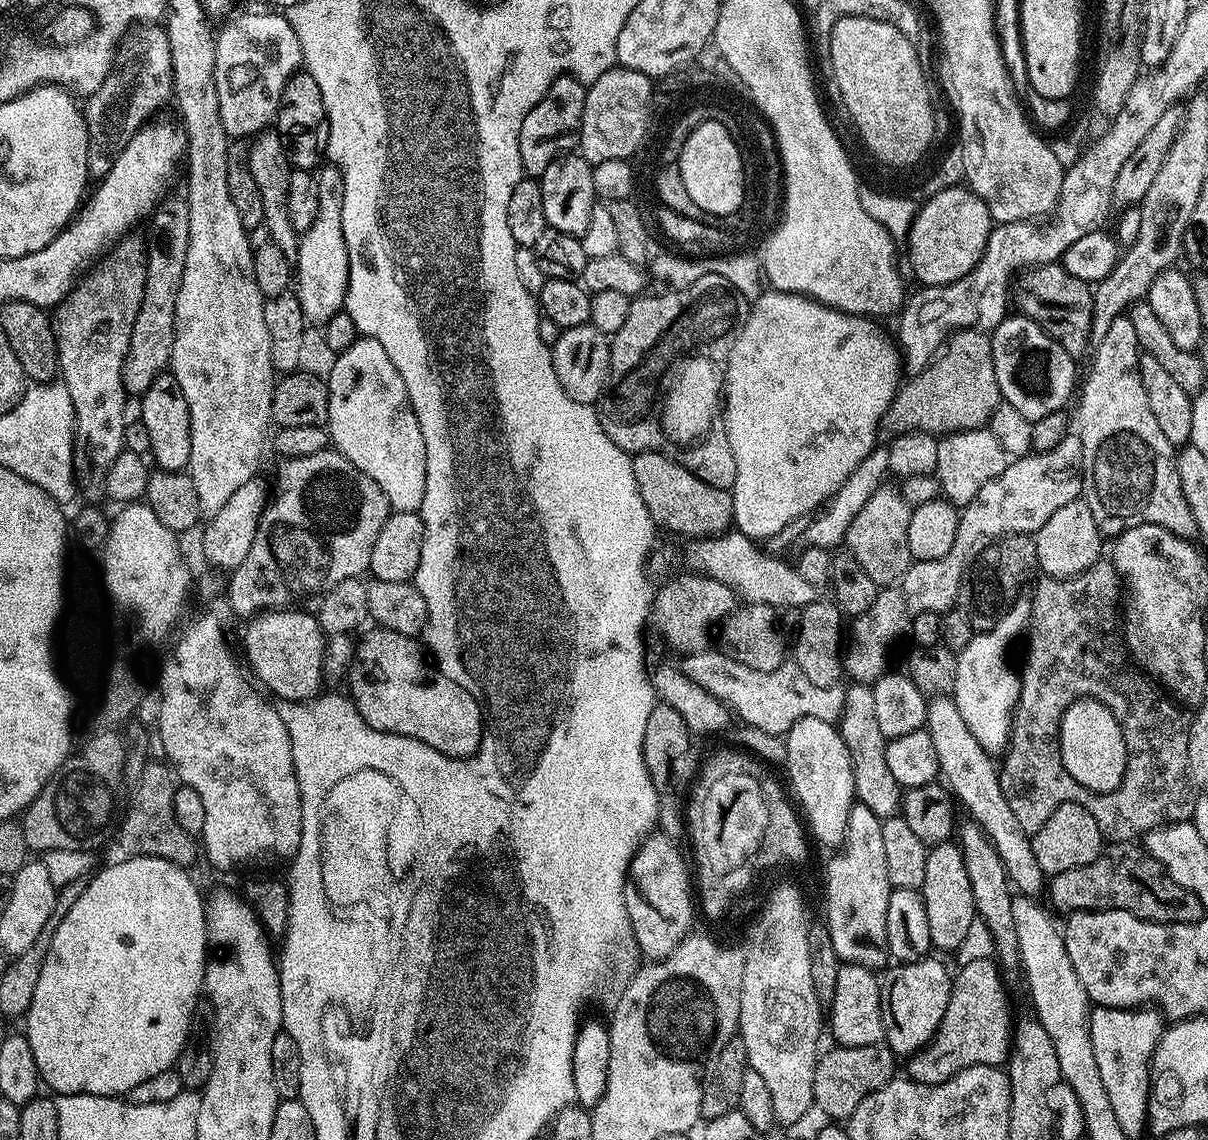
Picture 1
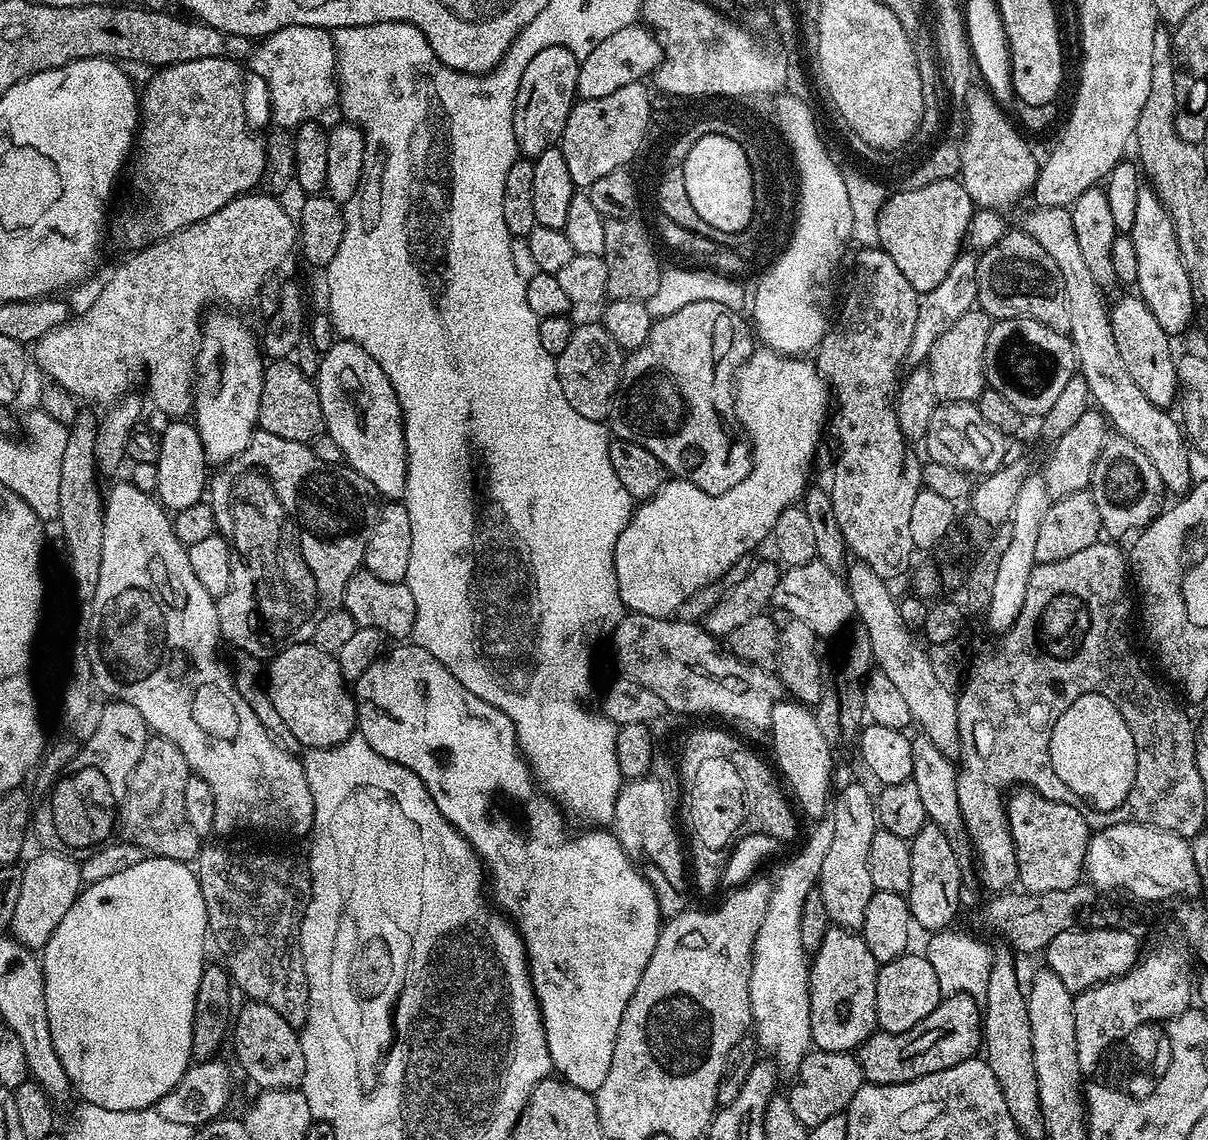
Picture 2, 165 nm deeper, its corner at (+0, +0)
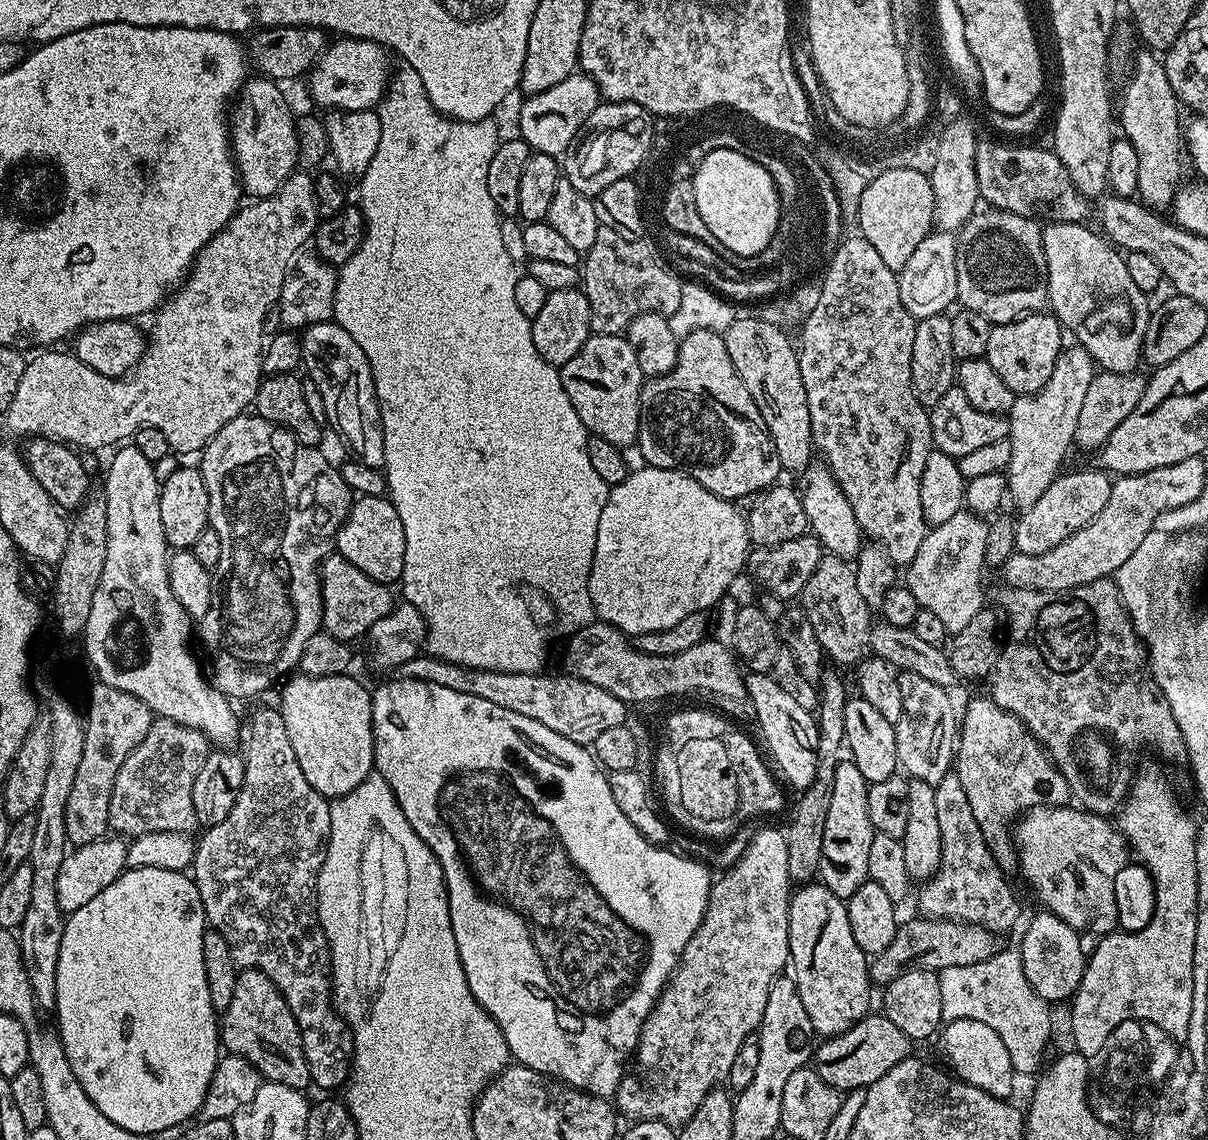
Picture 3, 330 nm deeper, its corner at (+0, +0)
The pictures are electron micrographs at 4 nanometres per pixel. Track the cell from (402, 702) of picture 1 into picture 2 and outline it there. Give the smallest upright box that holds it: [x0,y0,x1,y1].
[354,642,662,1094]

